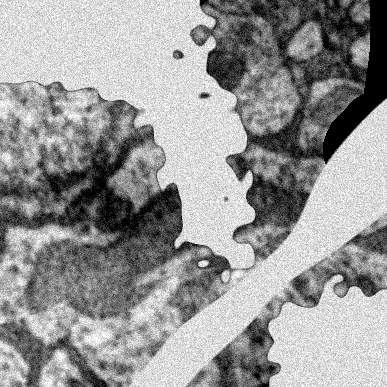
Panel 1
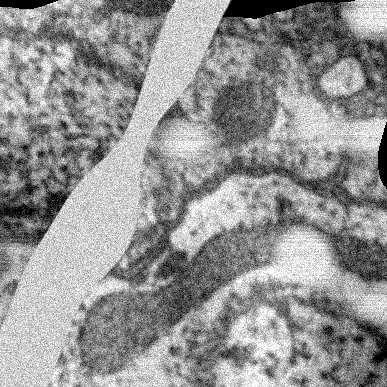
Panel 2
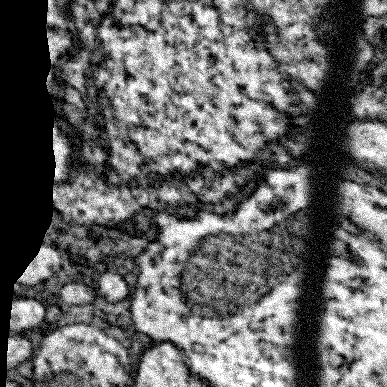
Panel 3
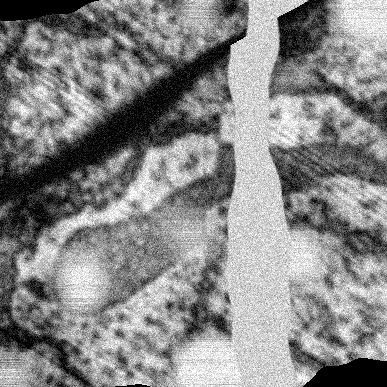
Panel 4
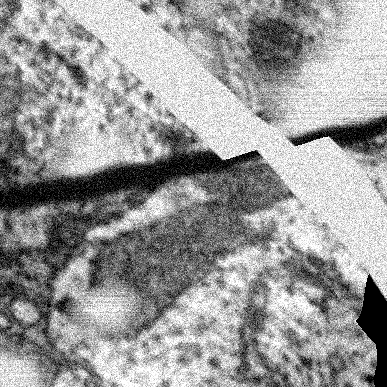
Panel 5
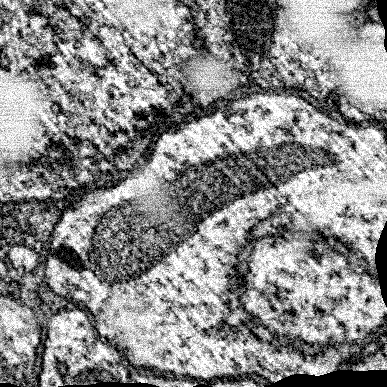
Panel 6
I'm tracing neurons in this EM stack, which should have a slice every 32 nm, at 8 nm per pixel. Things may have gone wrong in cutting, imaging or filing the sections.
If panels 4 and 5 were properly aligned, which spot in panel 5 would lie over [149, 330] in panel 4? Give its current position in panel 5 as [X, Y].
[196, 339]

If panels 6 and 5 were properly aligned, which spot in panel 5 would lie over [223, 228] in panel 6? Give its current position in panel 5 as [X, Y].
[240, 272]

